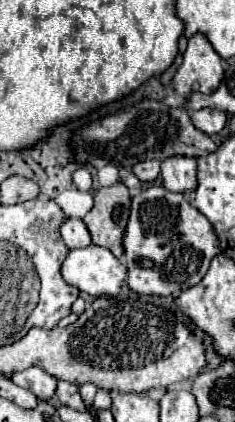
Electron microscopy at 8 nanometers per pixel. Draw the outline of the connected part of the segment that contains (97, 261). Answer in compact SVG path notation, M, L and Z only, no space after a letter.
M87 246L69 250L69 258L63 262L63 278L71 286L77 286L89 296L117 296L127 280L125 264L101 246Z

